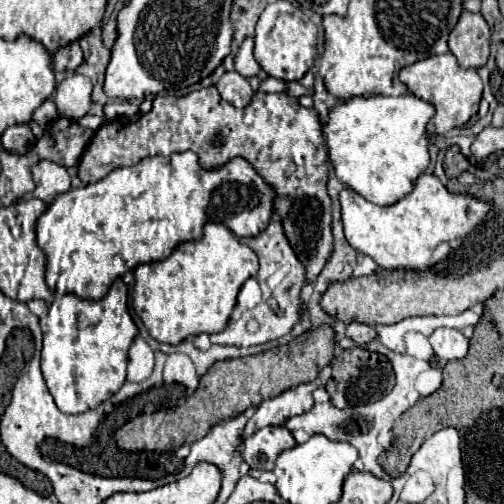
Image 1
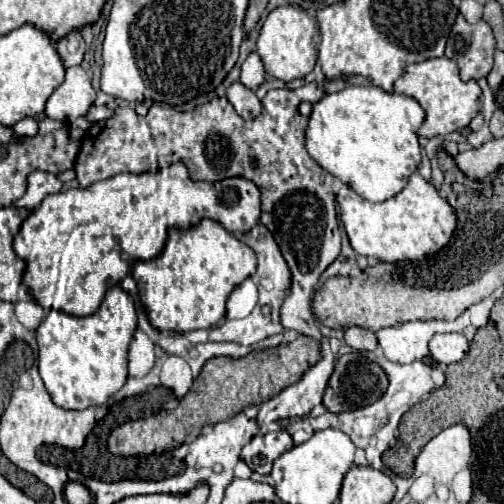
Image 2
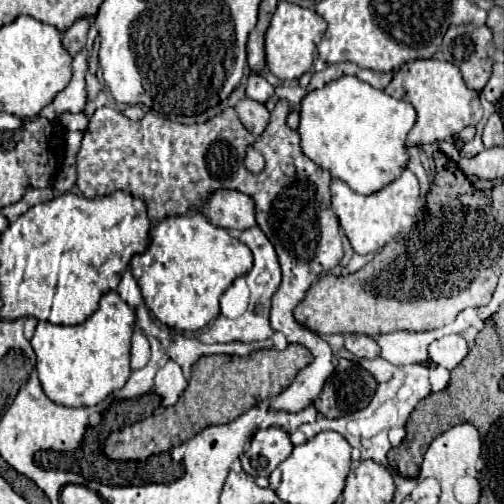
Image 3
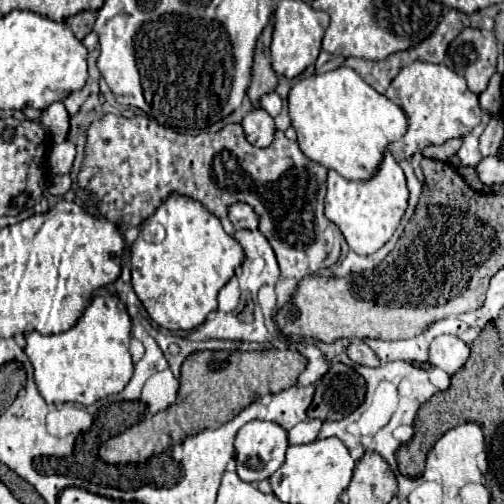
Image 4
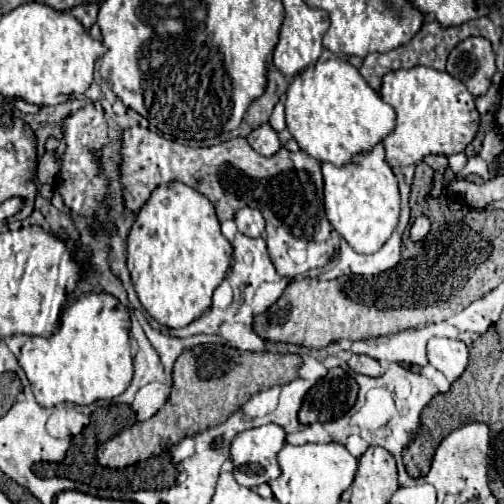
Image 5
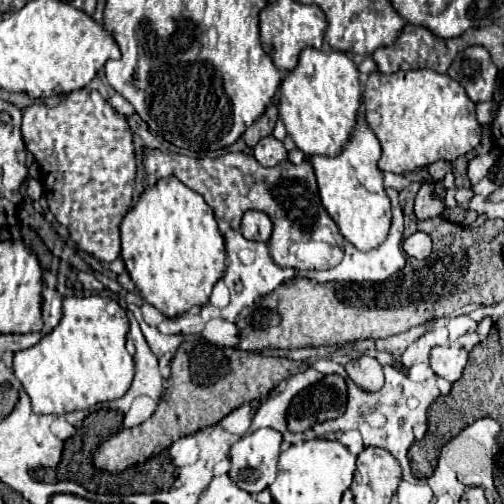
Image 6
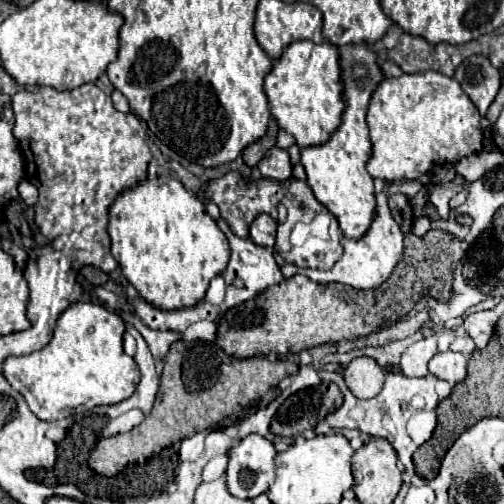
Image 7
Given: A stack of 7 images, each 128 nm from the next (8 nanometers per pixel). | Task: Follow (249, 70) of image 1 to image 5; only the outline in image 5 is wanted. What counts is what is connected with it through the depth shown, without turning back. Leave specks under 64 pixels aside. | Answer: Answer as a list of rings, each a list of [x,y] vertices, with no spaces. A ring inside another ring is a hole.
[[[282,100],[274,106],[274,112],[272,112],[272,116],[270,116],[270,126],[272,126],[276,132],[280,132],[280,130],[286,128],[286,122],[284,122],[284,102],[282,102]]]

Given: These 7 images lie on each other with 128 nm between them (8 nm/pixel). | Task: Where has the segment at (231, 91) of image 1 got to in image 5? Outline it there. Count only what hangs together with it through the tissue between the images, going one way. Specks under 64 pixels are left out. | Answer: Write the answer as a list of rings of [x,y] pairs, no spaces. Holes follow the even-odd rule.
[[[260,124],[258,128],[254,128],[248,134],[248,144],[262,156],[272,156],[282,146],[278,140],[278,134],[274,132],[274,128],[270,124]]]

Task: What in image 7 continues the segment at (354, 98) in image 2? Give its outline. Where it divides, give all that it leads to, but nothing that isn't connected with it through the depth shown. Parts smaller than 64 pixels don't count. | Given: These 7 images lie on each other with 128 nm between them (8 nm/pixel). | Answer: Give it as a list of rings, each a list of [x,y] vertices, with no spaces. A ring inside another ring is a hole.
[[[310,40],[292,42],[284,54],[274,60],[270,74],[264,80],[264,90],[270,102],[270,112],[278,126],[294,136],[300,148],[320,146],[330,140],[332,132],[342,122],[344,112],[344,86],[342,68],[338,62],[338,48],[330,42],[314,44]]]

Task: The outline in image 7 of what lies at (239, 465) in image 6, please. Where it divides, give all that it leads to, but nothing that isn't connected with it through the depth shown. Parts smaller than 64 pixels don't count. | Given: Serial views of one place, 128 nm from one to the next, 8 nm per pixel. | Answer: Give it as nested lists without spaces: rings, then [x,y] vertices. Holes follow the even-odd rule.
[[[260,434],[242,438],[230,450],[228,462],[228,490],[238,498],[256,498],[274,482],[276,448]]]

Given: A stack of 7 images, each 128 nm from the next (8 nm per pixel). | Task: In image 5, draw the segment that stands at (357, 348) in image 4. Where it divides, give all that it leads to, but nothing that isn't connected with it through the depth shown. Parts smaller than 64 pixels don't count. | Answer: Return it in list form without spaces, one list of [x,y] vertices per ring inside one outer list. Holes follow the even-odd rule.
[[[352,354],[352,358],[348,360],[348,366],[366,376],[382,376],[384,374],[384,368],[380,366],[380,362],[366,354]]]

